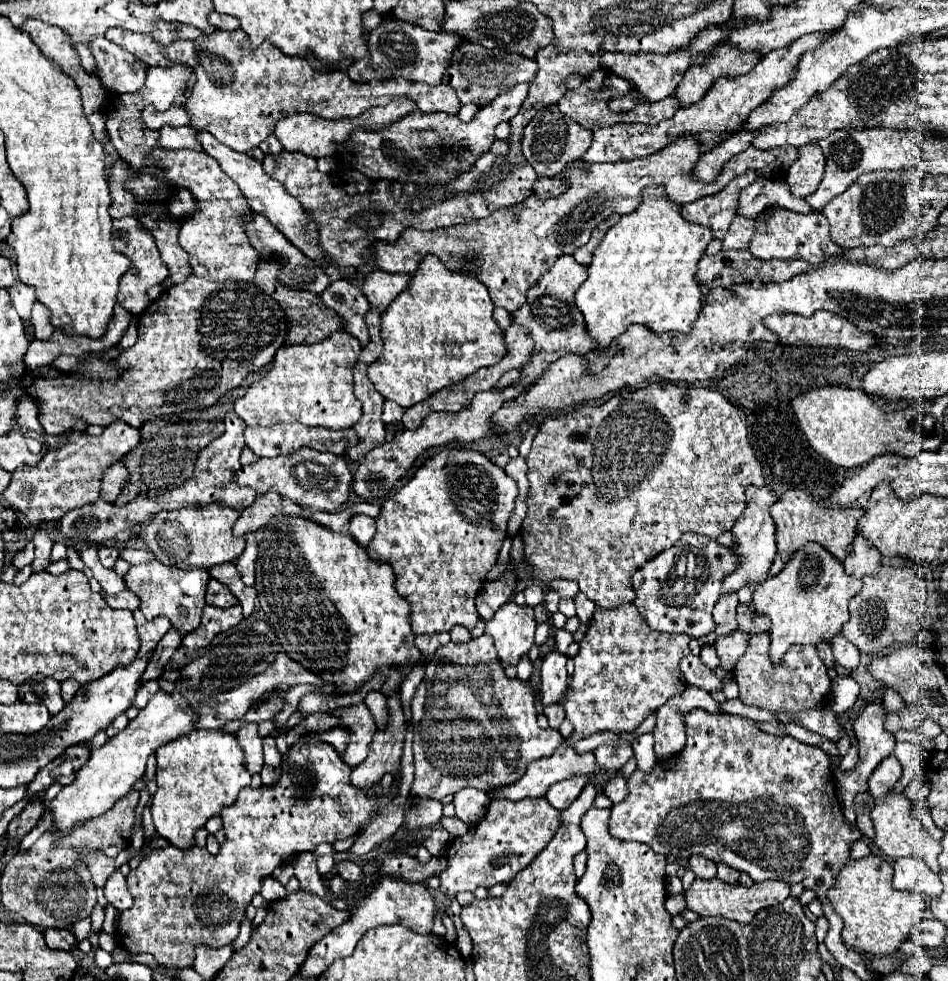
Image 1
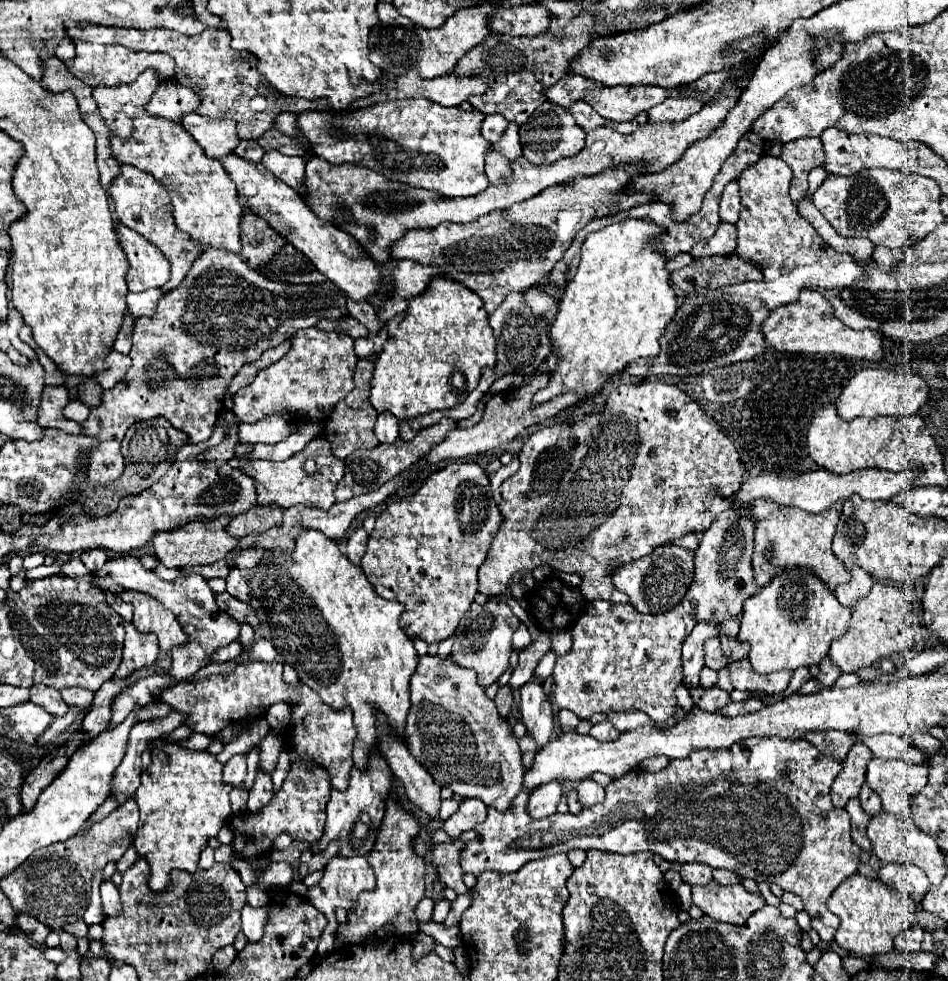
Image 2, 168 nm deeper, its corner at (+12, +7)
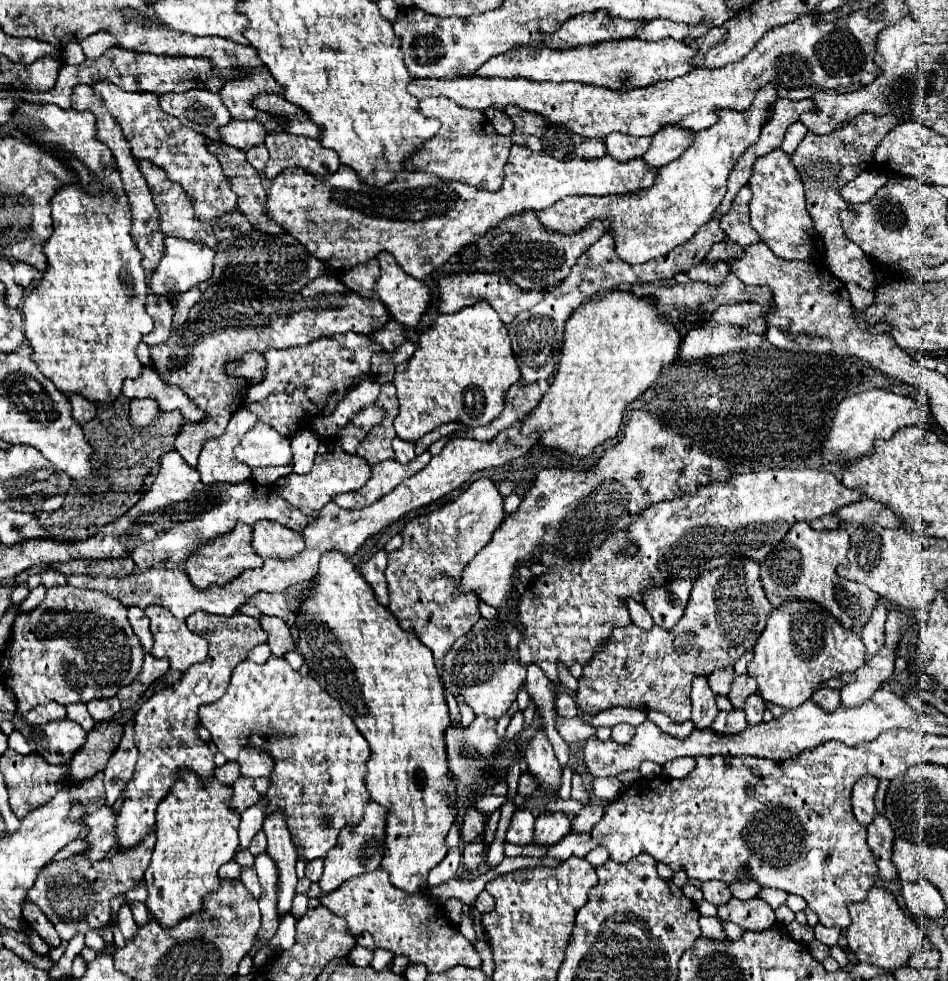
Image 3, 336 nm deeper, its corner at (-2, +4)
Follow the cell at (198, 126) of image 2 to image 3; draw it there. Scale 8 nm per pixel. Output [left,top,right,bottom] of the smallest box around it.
[218,121,266,151]

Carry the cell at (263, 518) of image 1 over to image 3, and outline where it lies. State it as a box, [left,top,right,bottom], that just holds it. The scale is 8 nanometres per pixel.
[252,521,304,559]

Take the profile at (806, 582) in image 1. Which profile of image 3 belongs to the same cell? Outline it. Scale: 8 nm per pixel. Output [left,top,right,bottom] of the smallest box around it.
[748,599,864,707]

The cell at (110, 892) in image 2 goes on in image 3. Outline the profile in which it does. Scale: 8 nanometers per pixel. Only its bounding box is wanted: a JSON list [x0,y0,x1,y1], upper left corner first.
[118,903,138,939]

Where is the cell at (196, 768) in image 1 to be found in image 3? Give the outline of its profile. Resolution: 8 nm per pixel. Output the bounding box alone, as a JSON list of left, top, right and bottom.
[144,769,240,927]

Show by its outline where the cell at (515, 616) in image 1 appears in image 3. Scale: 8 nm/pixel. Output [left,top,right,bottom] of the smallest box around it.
[442,619,526,717]

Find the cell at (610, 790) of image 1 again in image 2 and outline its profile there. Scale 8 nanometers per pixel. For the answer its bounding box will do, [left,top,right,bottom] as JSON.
[578,778,604,808]

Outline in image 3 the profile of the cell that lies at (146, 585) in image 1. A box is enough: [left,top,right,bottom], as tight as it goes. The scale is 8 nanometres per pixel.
[144,605,208,671]

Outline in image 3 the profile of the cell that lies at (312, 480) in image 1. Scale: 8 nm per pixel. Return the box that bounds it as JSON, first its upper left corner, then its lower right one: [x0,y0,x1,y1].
[274,441,370,515]

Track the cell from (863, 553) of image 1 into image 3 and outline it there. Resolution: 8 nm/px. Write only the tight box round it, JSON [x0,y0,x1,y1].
[860,599,886,659]

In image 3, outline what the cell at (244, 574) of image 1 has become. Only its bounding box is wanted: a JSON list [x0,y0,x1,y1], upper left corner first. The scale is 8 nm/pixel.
[246,593,288,621]

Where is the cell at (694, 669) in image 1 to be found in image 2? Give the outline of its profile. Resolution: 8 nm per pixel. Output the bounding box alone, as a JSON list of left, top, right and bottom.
[690,688,730,712]

